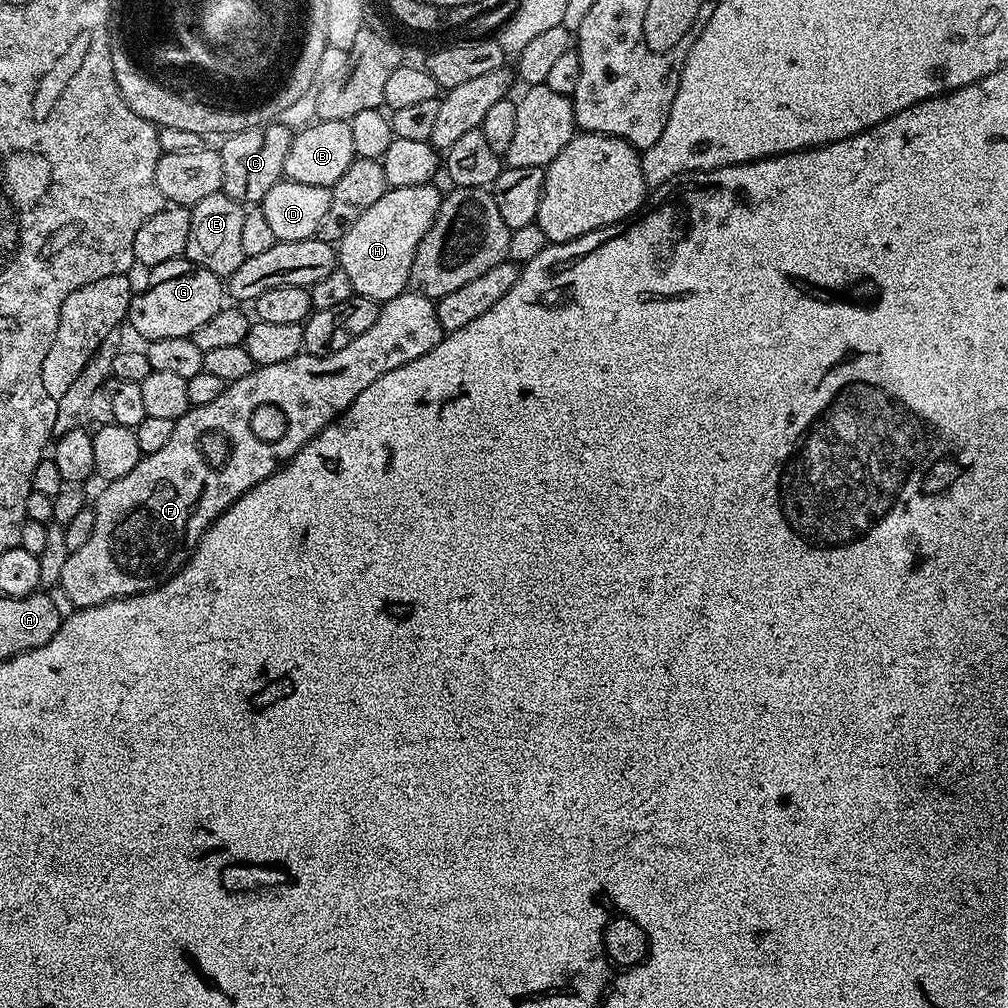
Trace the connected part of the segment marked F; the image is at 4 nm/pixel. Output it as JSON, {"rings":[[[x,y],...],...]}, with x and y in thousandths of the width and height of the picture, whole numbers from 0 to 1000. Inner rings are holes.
{"rings":[[[402,288],[399,292],[377,302],[375,319],[371,319],[371,323],[367,323],[367,327],[363,327],[363,331],[351,335],[351,339],[347,339],[347,343],[342,343],[341,346],[322,353],[299,351],[284,359],[272,359],[272,363],[255,363],[248,371],[244,371],[244,375],[236,375],[236,379],[223,383],[220,391],[216,391],[216,395],[212,395],[212,399],[204,399],[204,403],[188,405],[185,411],[181,411],[181,415],[174,417],[173,432],[170,433],[169,438],[162,446],[156,446],[148,452],[140,452],[137,462],[133,462],[133,466],[129,466],[129,470],[125,470],[125,474],[117,474],[102,481],[103,485],[100,486],[99,493],[93,497],[95,506],[93,530],[89,530],[89,538],[83,539],[77,546],[67,549],[58,582],[66,589],[69,597],[73,597],[73,601],[77,604],[97,601],[110,595],[120,595],[122,591],[136,591],[142,587],[153,585],[158,579],[164,579],[181,561],[187,559],[187,555],[190,553],[190,548],[196,542],[202,527],[234,495],[240,490],[244,490],[244,486],[248,486],[253,480],[260,478],[266,472],[271,472],[277,464],[282,463],[305,437],[312,436],[324,421],[334,417],[347,403],[347,399],[351,399],[351,395],[355,395],[355,391],[359,391],[359,387],[363,387],[363,383],[367,383],[373,376],[379,375],[379,371],[387,371],[387,367],[395,367],[395,363],[403,363],[403,359],[411,359],[411,355],[419,355],[419,351],[431,347],[431,343],[435,343],[435,339],[441,331],[440,324],[435,319],[431,299],[426,294],[420,294],[418,290]]]}

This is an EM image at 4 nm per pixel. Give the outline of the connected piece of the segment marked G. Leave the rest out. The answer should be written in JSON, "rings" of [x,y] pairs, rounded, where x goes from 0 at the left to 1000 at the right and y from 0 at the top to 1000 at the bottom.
{"rings":[[[185,256],[161,260],[146,271],[147,283],[132,293],[127,305],[126,320],[143,339],[157,335],[181,335],[192,331],[200,319],[212,315],[224,302],[224,282],[208,268]]]}

